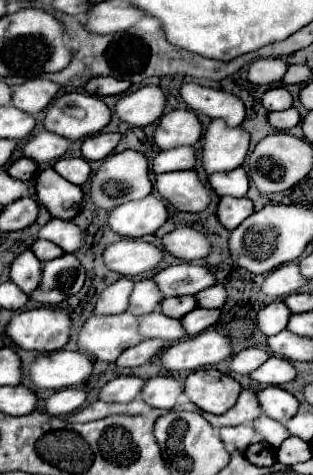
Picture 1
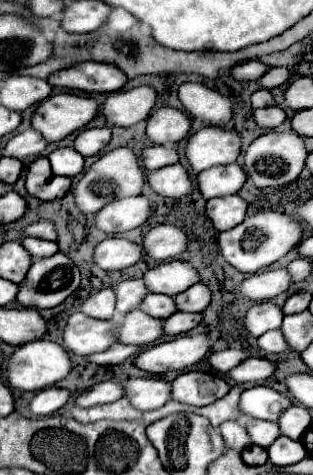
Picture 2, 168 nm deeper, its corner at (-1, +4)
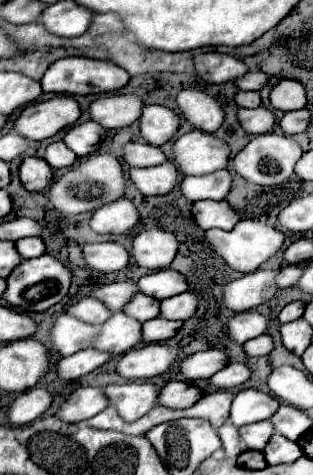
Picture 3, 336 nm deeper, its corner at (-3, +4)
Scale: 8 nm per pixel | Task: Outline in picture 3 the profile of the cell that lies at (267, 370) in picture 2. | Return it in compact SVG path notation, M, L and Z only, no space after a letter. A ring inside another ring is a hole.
M231 362L225 368L221 368L217 374L213 374L209 378L209 384L215 388L221 388L221 390L227 390L227 388L241 386L243 382L249 380L249 376L251 376L251 370L245 364Z

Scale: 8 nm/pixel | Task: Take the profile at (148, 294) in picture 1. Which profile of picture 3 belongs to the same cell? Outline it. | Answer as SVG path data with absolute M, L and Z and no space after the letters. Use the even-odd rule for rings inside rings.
M127 280L127 282L111 282L105 286L99 286L97 290L91 292L91 296L97 298L99 302L105 302L105 306L109 306L111 312L121 312L135 292L139 292L137 284Z

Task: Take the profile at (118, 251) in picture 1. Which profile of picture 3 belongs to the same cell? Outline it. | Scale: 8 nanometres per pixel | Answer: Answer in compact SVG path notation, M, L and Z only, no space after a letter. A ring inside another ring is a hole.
M101 242L101 244L87 244L83 248L83 258L91 270L97 272L119 272L129 262L129 252L117 242Z

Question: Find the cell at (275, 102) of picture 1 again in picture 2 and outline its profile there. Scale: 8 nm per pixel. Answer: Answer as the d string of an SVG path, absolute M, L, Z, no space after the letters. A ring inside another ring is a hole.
M261 88L261 90L253 92L251 104L253 104L253 108L267 108L267 106L275 106L275 98L273 98L273 94L269 90Z

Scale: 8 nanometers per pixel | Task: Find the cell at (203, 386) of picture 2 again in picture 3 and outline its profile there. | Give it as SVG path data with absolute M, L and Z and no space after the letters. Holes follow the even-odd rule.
M175 380L165 384L159 394L161 396L159 396L157 402L161 402L161 406L173 408L173 410L175 408L189 408L201 398L201 390L199 388L191 386L189 382L175 382Z

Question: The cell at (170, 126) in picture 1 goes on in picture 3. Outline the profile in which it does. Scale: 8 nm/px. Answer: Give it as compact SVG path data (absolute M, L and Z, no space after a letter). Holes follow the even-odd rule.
M151 104L151 106L145 106L143 108L143 114L139 118L139 130L141 130L141 138L147 142L147 144L153 144L153 146L161 146L165 144L167 140L171 140L179 128L179 116L165 108L165 106L157 106L157 104Z

